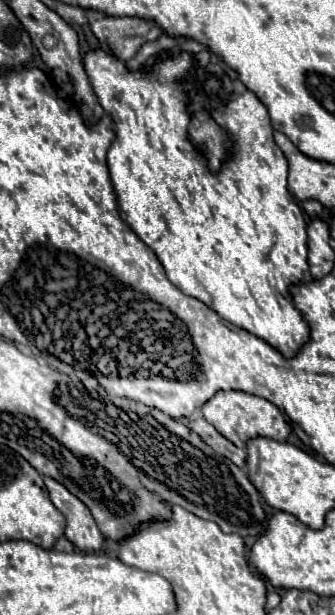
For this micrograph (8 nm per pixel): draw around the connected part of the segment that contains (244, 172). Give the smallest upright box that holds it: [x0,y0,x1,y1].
[83,46,309,358]

